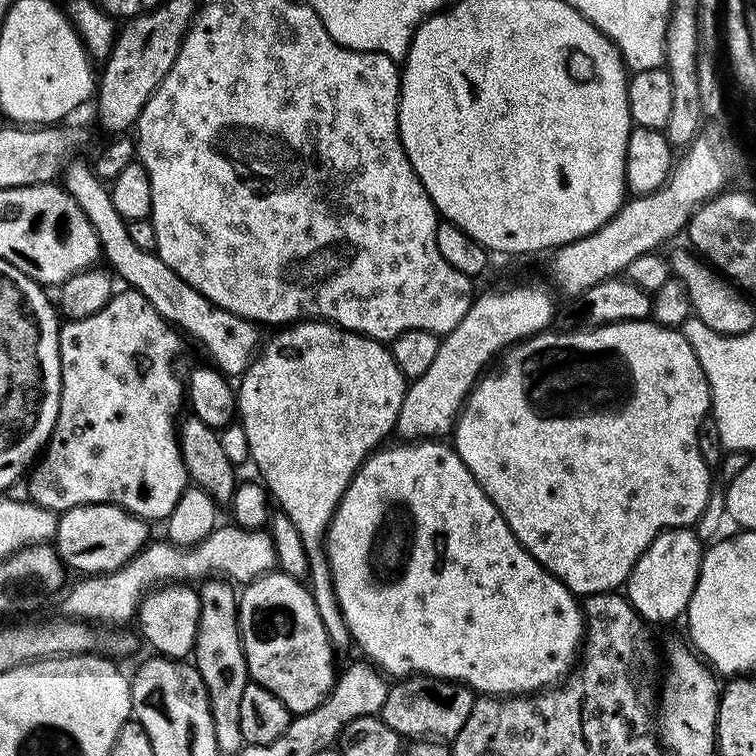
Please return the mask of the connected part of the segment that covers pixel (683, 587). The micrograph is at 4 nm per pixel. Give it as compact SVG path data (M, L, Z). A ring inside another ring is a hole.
M691 527L687 528L665 528L650 542L650 546L638 558L638 562L632 567L626 581L626 595L628 601L632 603L632 609L640 616L640 619L649 625L668 624L671 620L676 620L685 615L688 611L688 603L696 589L698 574L700 573L700 563L704 561L705 545L700 545L698 537L692 533Z

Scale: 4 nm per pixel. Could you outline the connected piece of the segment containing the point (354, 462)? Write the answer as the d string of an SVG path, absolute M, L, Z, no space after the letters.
M298 320L287 326L281 327L277 336L267 337L266 343L257 351L256 356L252 359L252 365L246 369L244 375L239 377L238 391L236 392L236 407L238 409L238 422L246 430L246 442L250 442L250 460L260 471L259 479L267 488L269 497L274 501L275 507L286 518L290 518L290 522L294 522L294 530L298 530L300 541L304 547L304 553L308 555L308 570L306 573L306 583L312 590L312 597L318 606L318 614L322 617L322 626L326 626L326 634L330 634L330 642L332 648L336 652L337 657L344 658L348 651L353 651L354 645L352 635L346 626L346 618L340 609L338 602L338 594L334 590L334 578L330 570L330 562L328 561L328 549L326 547L326 537L328 535L328 527L336 513L336 507L340 505L340 499L344 497L344 492L350 486L350 482L354 478L354 474L360 469L364 459L373 452L377 451L385 443L384 436L392 436L396 419L398 418L398 410L402 410L402 398L406 387L406 377L402 374L402 370L398 370L398 366L392 357L391 347L387 343L375 340L369 336L363 336L357 332L351 332L345 328L340 328L337 324L329 324L327 320Z

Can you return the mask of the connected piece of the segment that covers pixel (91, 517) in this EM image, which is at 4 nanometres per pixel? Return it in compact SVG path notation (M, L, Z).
M79 504L59 513L56 521L54 547L56 553L69 569L77 568L80 574L107 574L117 572L127 560L133 560L149 543L149 525L116 504Z

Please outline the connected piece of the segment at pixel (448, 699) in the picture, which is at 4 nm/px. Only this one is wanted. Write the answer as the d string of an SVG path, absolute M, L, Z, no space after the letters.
M434 676L400 678L389 687L386 702L378 713L380 720L401 738L427 738L433 742L451 742L462 730L470 710L474 710L477 693L454 680L438 680Z

